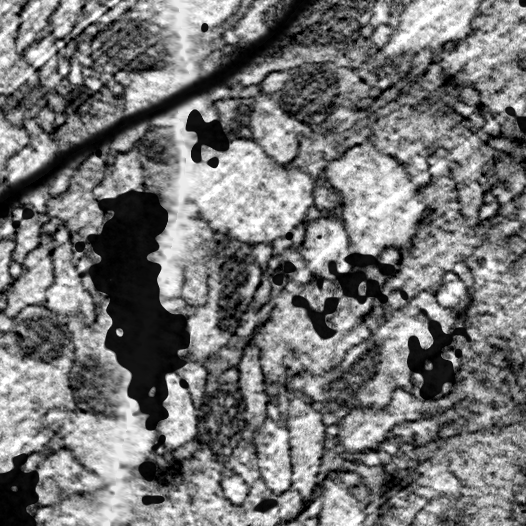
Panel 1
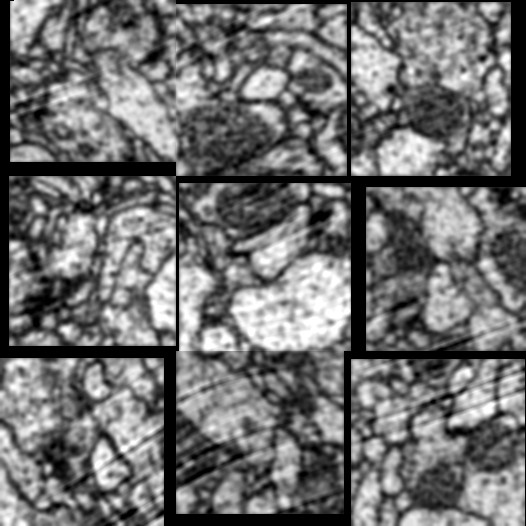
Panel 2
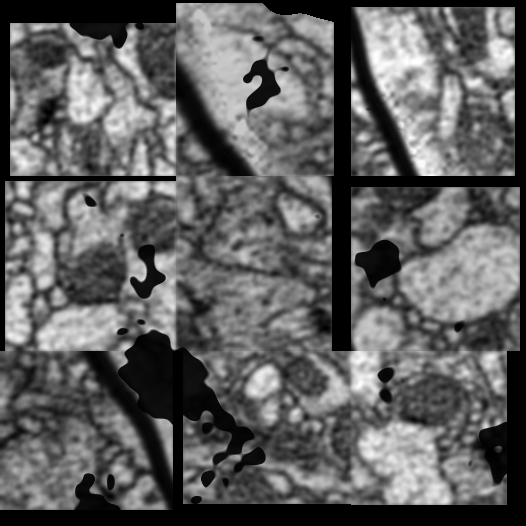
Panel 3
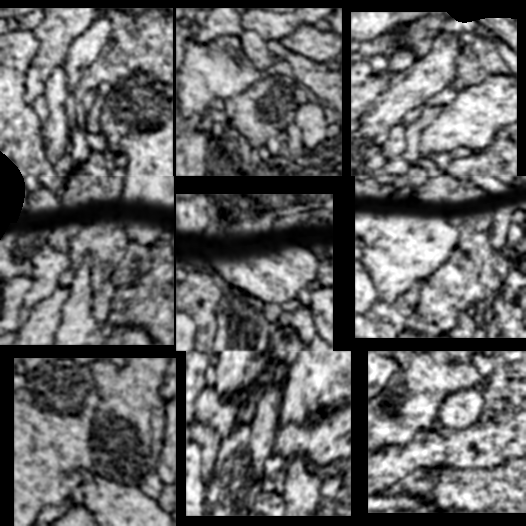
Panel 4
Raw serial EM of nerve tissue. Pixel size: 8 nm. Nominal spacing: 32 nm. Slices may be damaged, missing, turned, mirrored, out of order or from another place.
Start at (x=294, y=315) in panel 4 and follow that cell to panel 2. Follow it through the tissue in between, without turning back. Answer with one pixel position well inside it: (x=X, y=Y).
(x=239, y=354)

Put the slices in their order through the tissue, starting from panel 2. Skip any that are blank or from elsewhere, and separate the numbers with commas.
2, 1, 3, 4

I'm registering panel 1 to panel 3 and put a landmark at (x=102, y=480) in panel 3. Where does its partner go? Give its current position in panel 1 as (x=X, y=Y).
(x=467, y=298)

